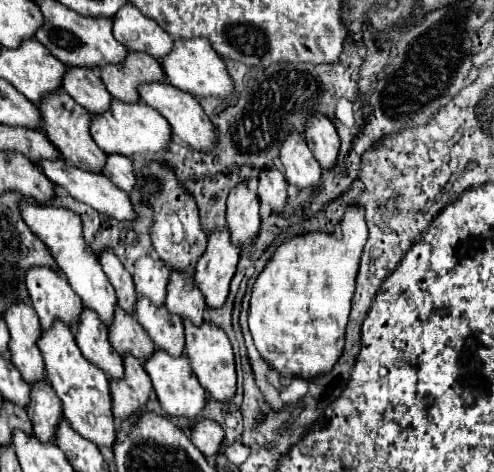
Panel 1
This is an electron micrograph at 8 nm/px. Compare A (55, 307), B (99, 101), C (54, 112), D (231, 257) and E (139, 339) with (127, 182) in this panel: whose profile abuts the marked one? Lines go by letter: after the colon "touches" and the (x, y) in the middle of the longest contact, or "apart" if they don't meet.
A: apart
B: apart
C: touches (105, 164)
D: apart
E: apart

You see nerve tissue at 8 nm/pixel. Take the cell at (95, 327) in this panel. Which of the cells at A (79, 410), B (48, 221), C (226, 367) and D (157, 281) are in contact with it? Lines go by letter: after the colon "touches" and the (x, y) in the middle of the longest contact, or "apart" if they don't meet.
A: touches (87, 359)
B: touches (97, 315)
C: apart
D: apart

